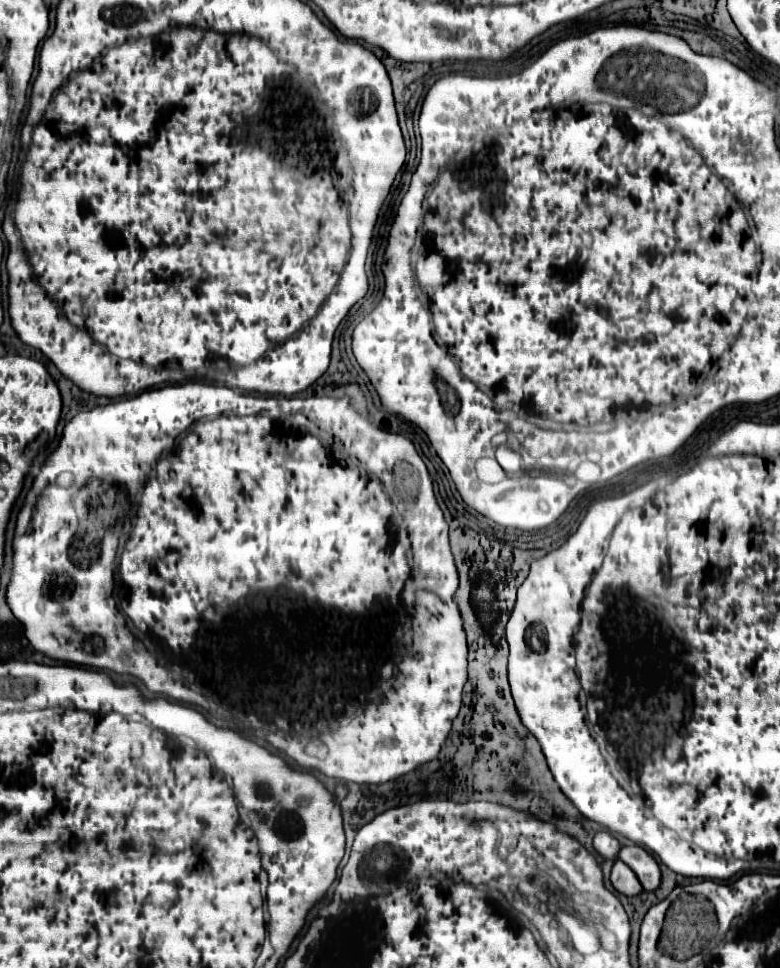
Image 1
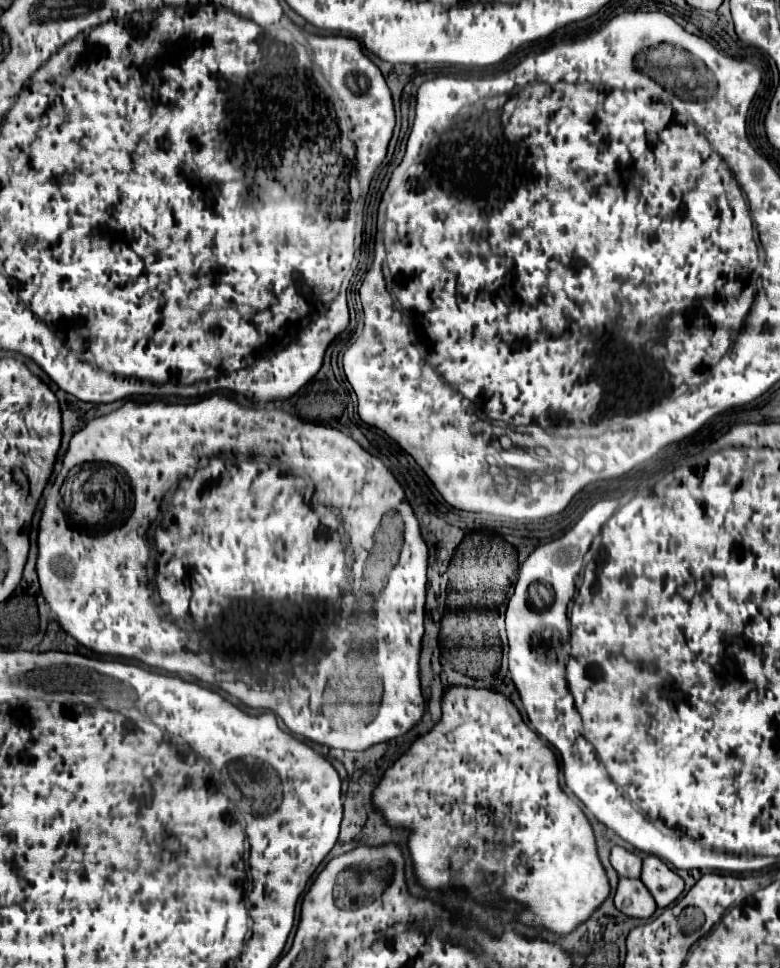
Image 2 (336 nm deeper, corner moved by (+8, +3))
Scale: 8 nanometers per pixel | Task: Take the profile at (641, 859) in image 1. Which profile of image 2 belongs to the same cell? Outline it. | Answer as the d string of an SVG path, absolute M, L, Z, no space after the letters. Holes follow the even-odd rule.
M645 856L643 858L641 880L647 886L647 890L651 892L651 896L655 898L659 908L667 908L669 904L673 904L685 888L683 878L677 872L673 872L657 856Z

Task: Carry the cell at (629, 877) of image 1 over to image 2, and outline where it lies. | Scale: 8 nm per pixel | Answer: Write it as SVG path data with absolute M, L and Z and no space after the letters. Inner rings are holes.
M621 878L615 894L615 906L631 918L651 918L655 912L655 900L641 880Z

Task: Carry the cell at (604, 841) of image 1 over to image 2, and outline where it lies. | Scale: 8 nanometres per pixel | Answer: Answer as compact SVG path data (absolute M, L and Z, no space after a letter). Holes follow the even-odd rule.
M615 846L611 850L611 864L623 878L639 878L641 876L641 864L643 864L641 856L637 856L621 846Z

